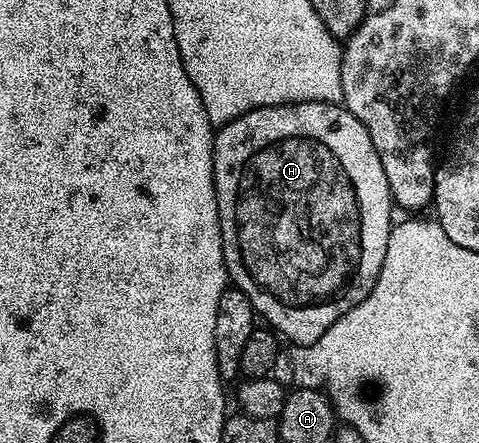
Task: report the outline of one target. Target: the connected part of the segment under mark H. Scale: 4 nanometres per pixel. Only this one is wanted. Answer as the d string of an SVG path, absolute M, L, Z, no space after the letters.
M285 103L282 107L254 109L215 132L212 141L212 172L216 182L216 200L228 278L238 290L246 293L257 316L263 322L265 319L268 322L265 324L285 340L288 338L289 344L303 345L318 341L318 337L322 337L322 333L326 333L326 329L330 329L330 325L334 325L338 317L357 307L374 289L378 273L382 269L382 261L386 257L388 235L394 226L394 200L386 181L386 173L382 169L382 161L374 149L374 141L370 141L370 133L347 107L339 103Z

